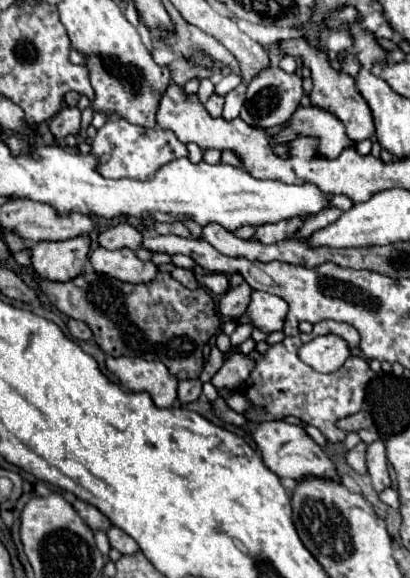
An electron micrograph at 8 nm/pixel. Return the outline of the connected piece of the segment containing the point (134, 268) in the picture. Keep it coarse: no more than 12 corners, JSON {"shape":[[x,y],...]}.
{"shape":[[93,249],[97,273],[149,283],[157,267],[131,249]]}

